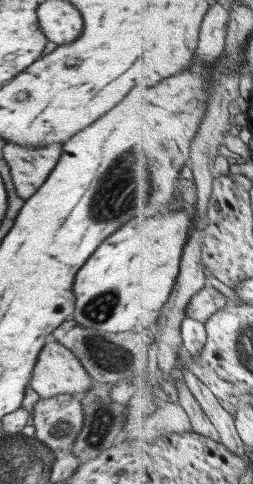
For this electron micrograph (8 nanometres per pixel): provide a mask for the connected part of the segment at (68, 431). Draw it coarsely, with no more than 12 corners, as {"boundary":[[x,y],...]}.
{"boundary":[[79,397],[38,398],[32,436],[70,450],[82,428]]}

